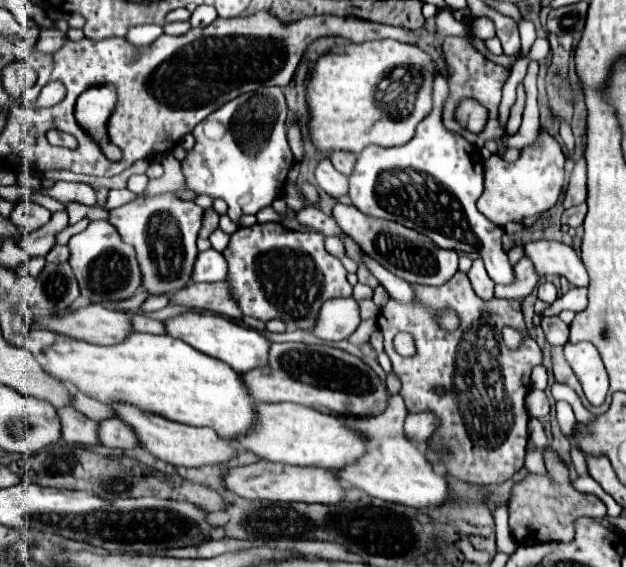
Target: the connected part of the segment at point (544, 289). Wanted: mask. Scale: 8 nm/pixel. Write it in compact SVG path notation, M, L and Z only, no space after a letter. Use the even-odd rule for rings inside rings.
M541 282L539 284L539 288L537 288L537 296L539 296L539 300L543 300L543 302L547 302L547 304L551 304L551 302L555 302L555 298L557 298L557 288L551 284L551 282Z

